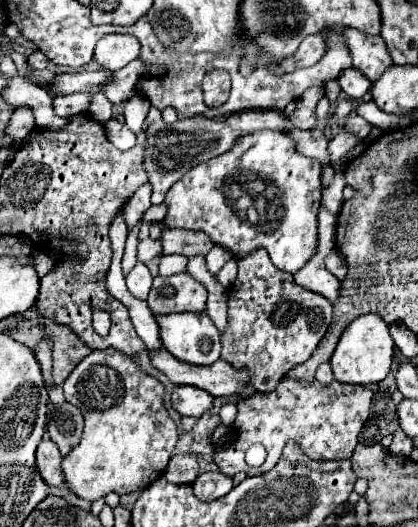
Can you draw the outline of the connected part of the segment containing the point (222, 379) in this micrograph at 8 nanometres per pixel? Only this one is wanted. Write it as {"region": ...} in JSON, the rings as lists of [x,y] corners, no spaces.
{"region":[[[157,349],[149,353],[151,365],[165,373],[175,385],[193,385],[207,391],[213,397],[231,395],[243,391],[247,383],[241,379],[241,371],[233,371],[223,359],[211,365],[191,365],[175,359],[167,349]]]}

